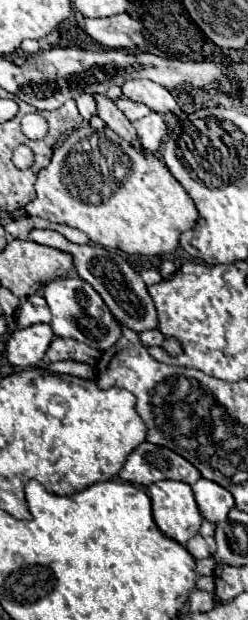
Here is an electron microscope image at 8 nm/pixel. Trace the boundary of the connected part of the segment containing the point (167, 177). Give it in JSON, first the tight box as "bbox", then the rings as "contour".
{"bbox":[26,126,198,256],"contour":[[[84,126],[74,130],[56,150],[52,162],[38,172],[38,180],[34,184],[36,198],[26,204],[26,212],[30,216],[40,216],[50,222],[66,224],[82,230],[94,244],[102,248],[120,250],[126,254],[142,254],[142,256],[164,256],[172,254],[178,248],[178,238],[182,232],[192,230],[198,220],[196,206],[192,198],[184,192],[182,184],[168,172],[166,164],[148,154],[142,148],[120,140],[116,132],[104,128],[94,132],[94,128]]]}

